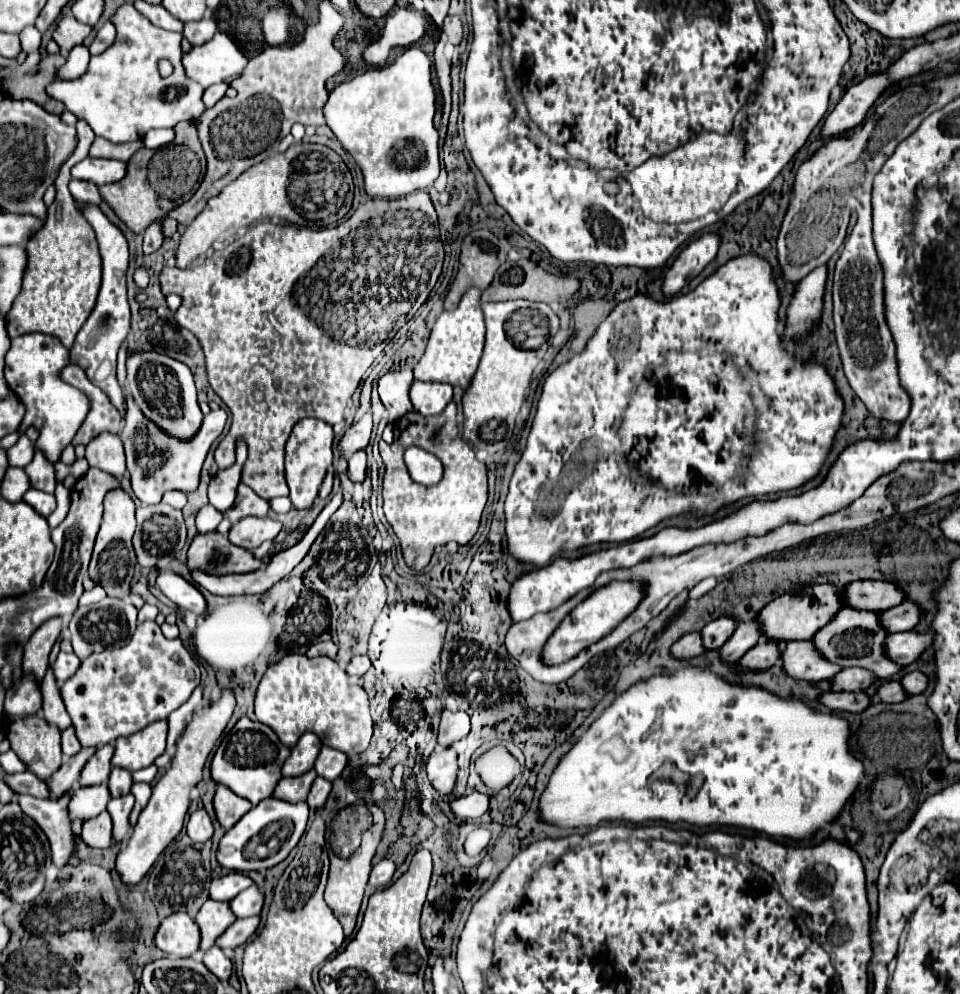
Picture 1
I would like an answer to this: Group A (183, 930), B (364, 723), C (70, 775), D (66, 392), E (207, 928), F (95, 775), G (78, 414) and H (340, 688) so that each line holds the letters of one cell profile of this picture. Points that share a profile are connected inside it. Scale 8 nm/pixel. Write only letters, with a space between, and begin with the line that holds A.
A
B H
C
D G
E
F

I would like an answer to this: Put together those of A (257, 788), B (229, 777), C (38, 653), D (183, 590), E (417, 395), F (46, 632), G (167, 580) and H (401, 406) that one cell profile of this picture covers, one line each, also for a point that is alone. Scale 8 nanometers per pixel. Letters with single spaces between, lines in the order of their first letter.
A B
C F
D G
E
H

